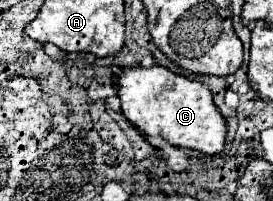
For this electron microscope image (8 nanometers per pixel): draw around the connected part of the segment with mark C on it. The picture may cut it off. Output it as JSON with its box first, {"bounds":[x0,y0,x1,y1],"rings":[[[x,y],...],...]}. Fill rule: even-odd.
{"bounds":[117,65,227,155],"rings":[[[137,65],[123,69],[117,95],[121,99],[121,113],[143,135],[163,137],[175,147],[193,149],[205,155],[217,155],[223,151],[227,133],[225,119],[213,103],[211,91],[203,83],[171,73],[161,65],[153,65],[149,69]]]}

